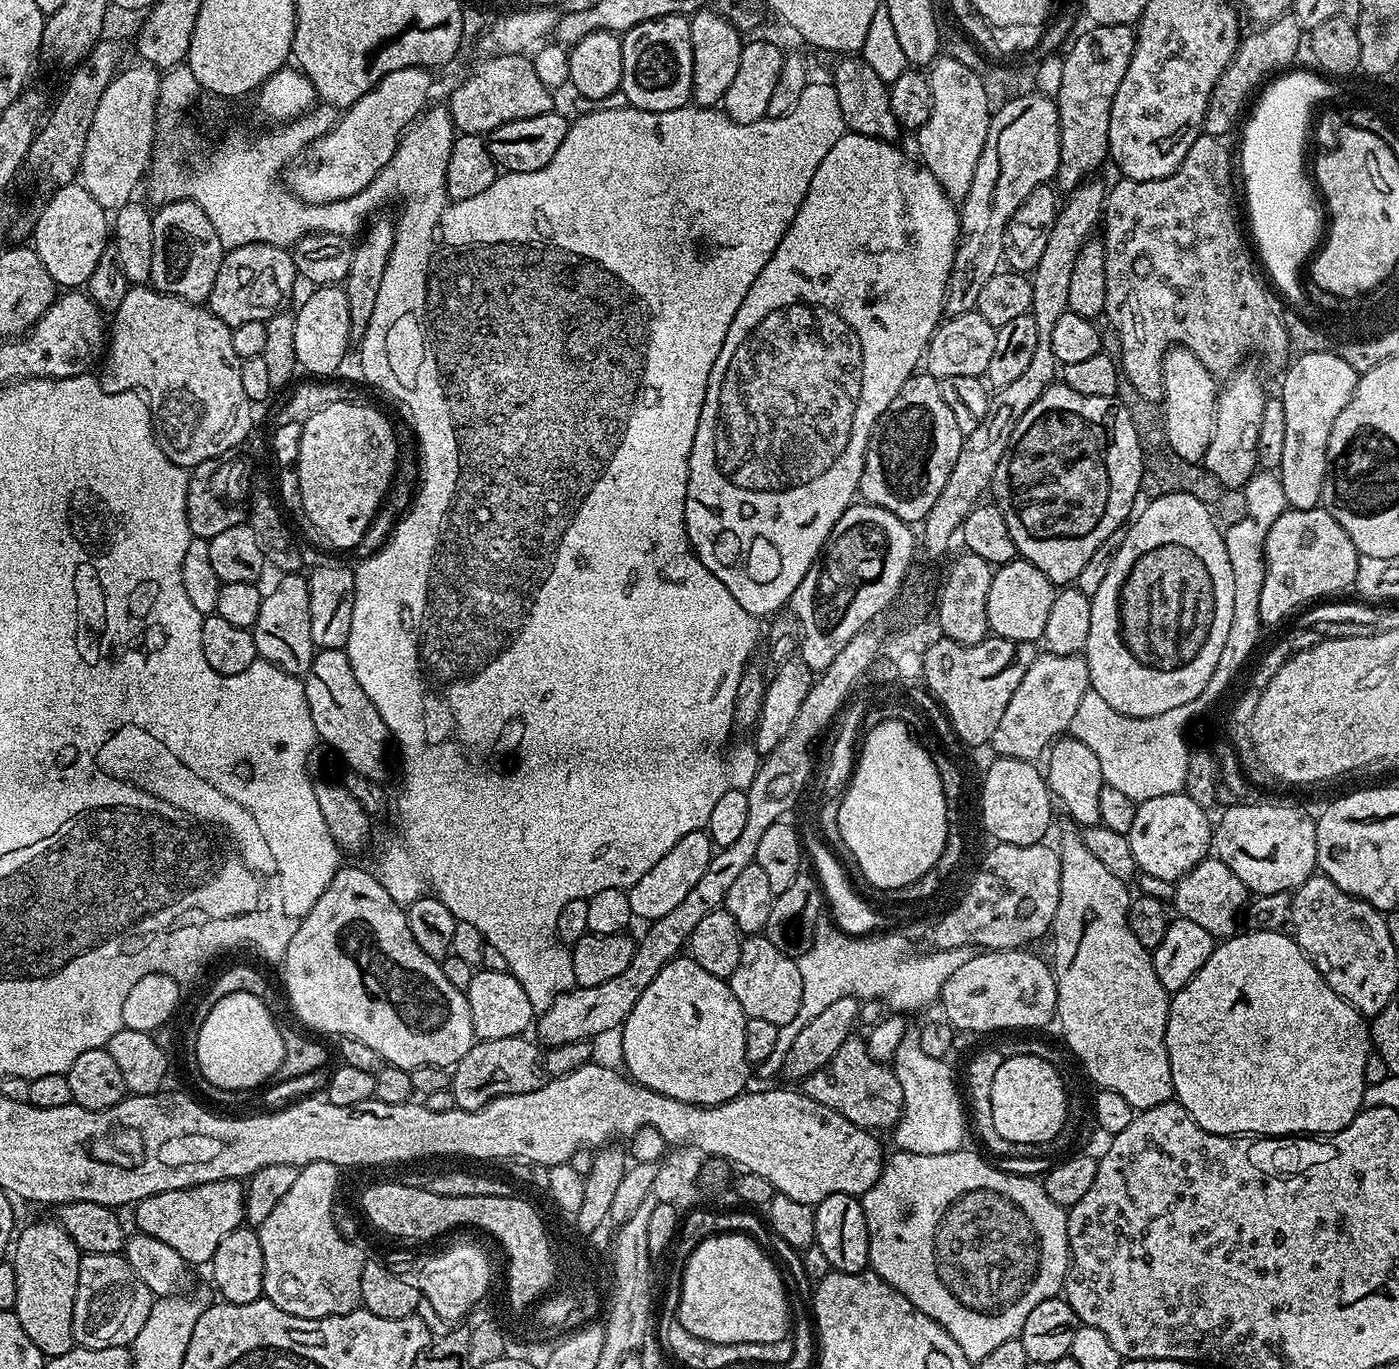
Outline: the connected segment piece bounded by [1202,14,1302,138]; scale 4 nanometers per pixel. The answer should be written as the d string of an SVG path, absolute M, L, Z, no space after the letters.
M1285 14L1270 20L1263 25L1253 36L1245 35L1240 41L1240 46L1230 66L1218 78L1218 82L1212 91L1212 97L1208 99L1208 109L1204 115L1203 131L1209 136L1227 137L1227 132L1232 127L1239 125L1245 119L1254 97L1274 76L1282 73L1289 67L1288 64L1296 56L1300 48L1300 35L1302 29L1295 16Z

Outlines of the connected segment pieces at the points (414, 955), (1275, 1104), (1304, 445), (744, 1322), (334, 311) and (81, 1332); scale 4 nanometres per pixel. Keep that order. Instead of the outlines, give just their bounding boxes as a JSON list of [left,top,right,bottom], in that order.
[[282,868,474,1070],[1164,931,1370,1138],[1278,351,1357,510],[678,1234,790,1344],[294,286,353,378],[74,1252,151,1348]]

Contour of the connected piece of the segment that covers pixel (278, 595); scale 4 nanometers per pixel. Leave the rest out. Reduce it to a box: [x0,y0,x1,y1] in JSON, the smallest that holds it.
[251,574,318,678]

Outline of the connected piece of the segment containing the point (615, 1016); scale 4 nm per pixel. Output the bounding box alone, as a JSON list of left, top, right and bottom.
[534,798,797,1048]

